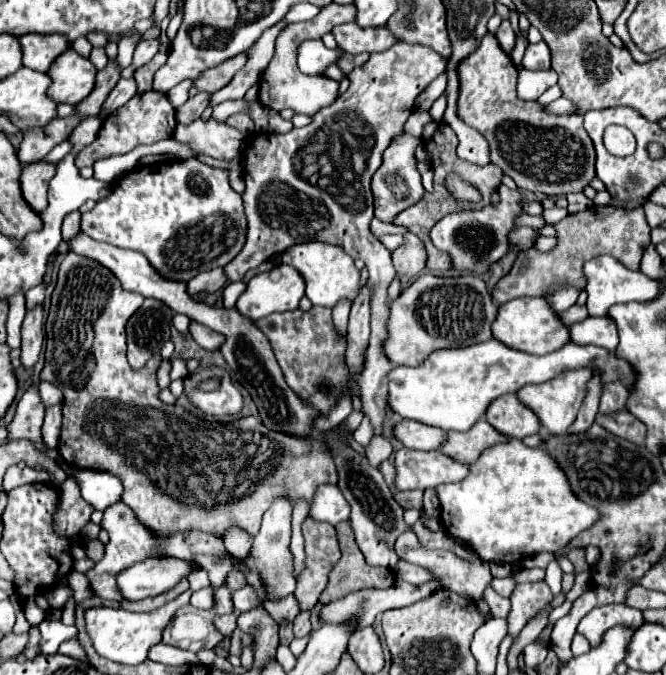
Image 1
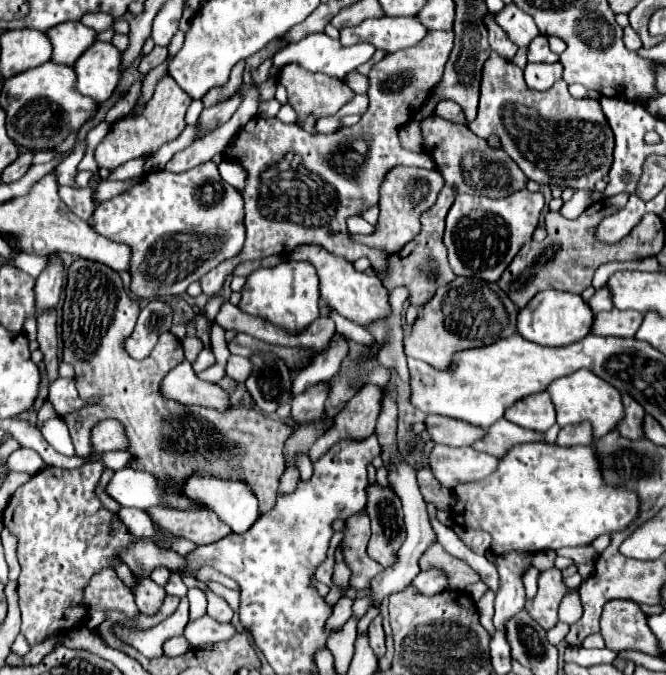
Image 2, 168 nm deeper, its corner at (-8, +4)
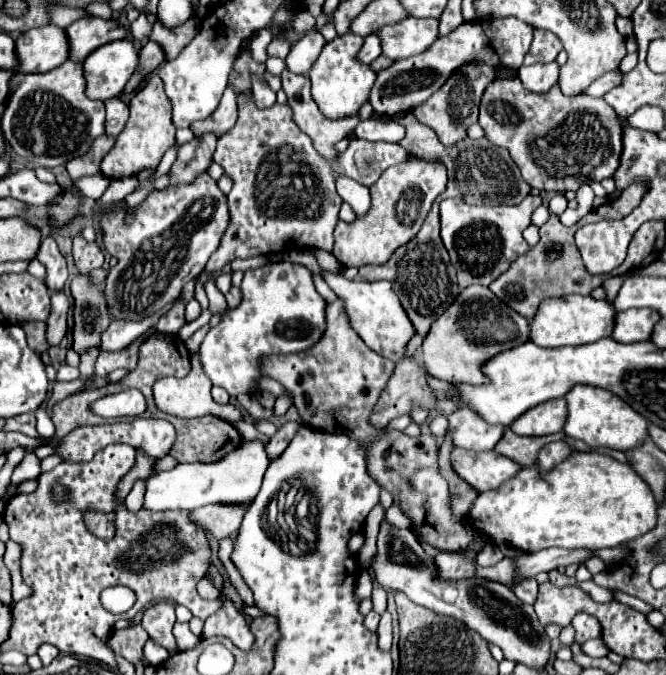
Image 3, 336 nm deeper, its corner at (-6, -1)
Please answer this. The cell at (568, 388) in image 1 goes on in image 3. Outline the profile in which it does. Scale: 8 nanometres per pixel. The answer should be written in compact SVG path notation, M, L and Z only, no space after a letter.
M575 385L573 391L567 393L565 401L569 405L569 417L563 427L565 435L583 441L591 449L603 447L603 449L615 449L627 453L635 447L641 447L649 437L647 419L643 419L643 415L639 415L633 407L629 407L629 403L623 403L623 399L611 395L611 391L599 387Z

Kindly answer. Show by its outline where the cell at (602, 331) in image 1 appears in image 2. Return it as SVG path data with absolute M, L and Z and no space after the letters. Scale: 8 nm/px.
M609 310L599 312L593 318L591 334L595 336L617 336L617 338L633 338L637 328L643 322L643 314L635 310Z

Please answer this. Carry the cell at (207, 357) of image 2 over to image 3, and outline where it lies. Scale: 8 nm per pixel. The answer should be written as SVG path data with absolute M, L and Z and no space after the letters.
M277 261L245 271L241 283L243 301L203 339L201 363L213 385L223 387L231 397L253 393L261 379L261 357L275 353L299 353L311 349L325 331L325 299L315 291L307 267Z

